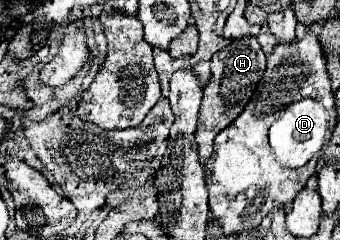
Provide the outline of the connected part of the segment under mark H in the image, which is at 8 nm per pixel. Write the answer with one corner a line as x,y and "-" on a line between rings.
255,38
233,40
227,48
223,48
211,58
211,78
209,78
209,84
203,88
205,94
203,94
203,102
199,110
199,124
195,130
201,164
205,164
211,158
213,138
243,112
263,72
265,72
265,54
261,52
261,46
257,44

